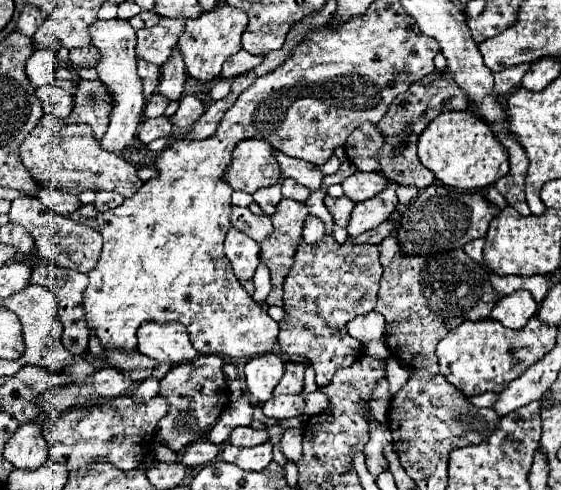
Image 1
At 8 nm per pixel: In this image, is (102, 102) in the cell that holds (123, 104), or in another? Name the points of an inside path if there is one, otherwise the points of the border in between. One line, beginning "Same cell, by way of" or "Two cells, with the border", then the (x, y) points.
Two cells, with the border (99, 78), (112, 92), (114, 102), (108, 130), (100, 142)

